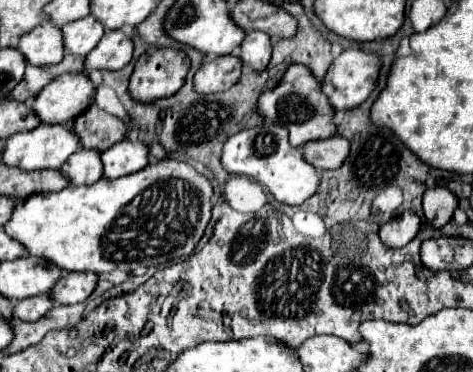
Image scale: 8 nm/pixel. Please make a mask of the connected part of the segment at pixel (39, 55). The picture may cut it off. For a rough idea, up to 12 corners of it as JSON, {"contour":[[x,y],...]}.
{"contour":[[45,21],[21,37],[27,63],[49,67],[63,59],[63,33]]}

